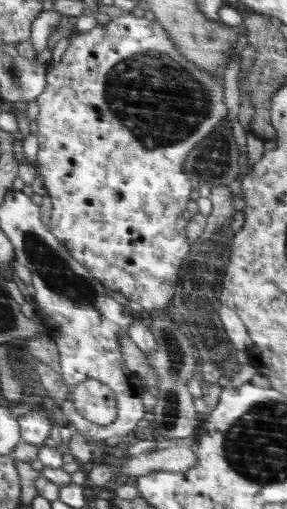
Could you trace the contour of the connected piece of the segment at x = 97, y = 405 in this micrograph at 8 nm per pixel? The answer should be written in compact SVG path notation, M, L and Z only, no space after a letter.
M97 379L79 383L69 394L69 403L74 404L85 420L100 425L112 423L117 418L117 398L108 384Z

